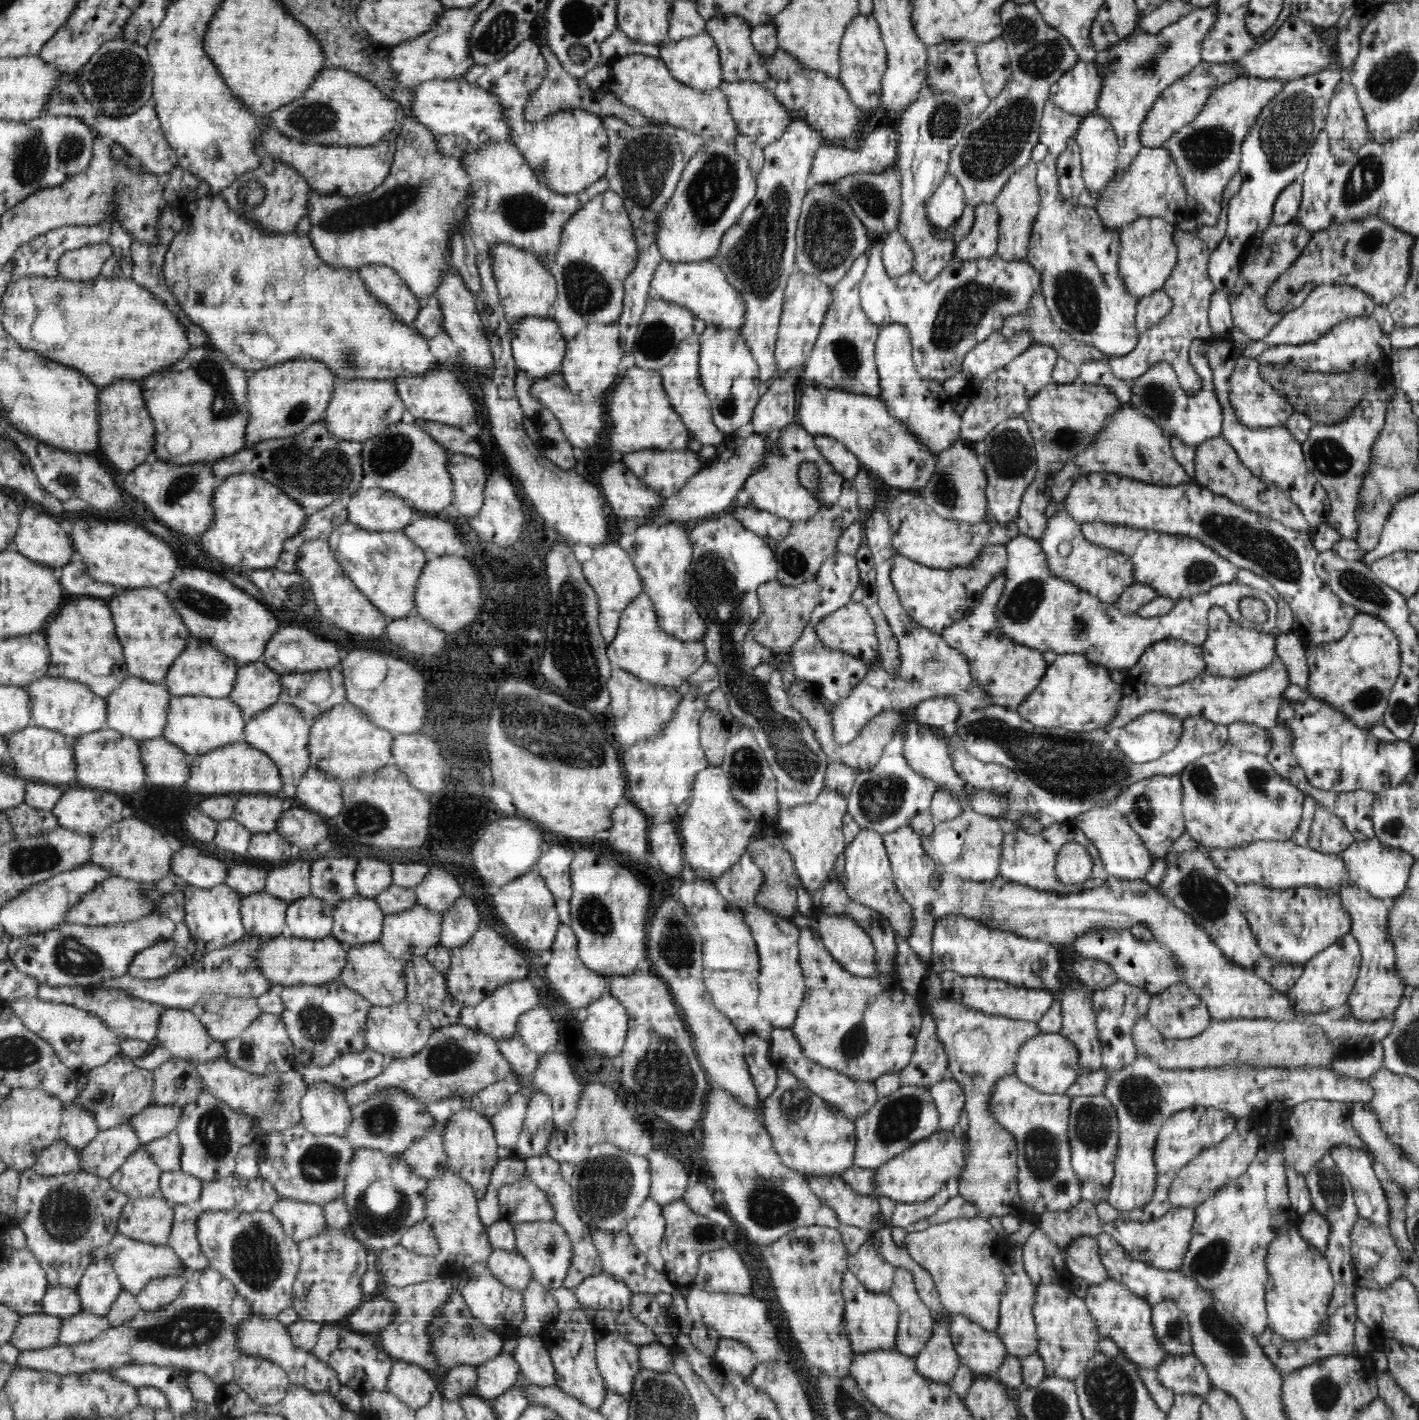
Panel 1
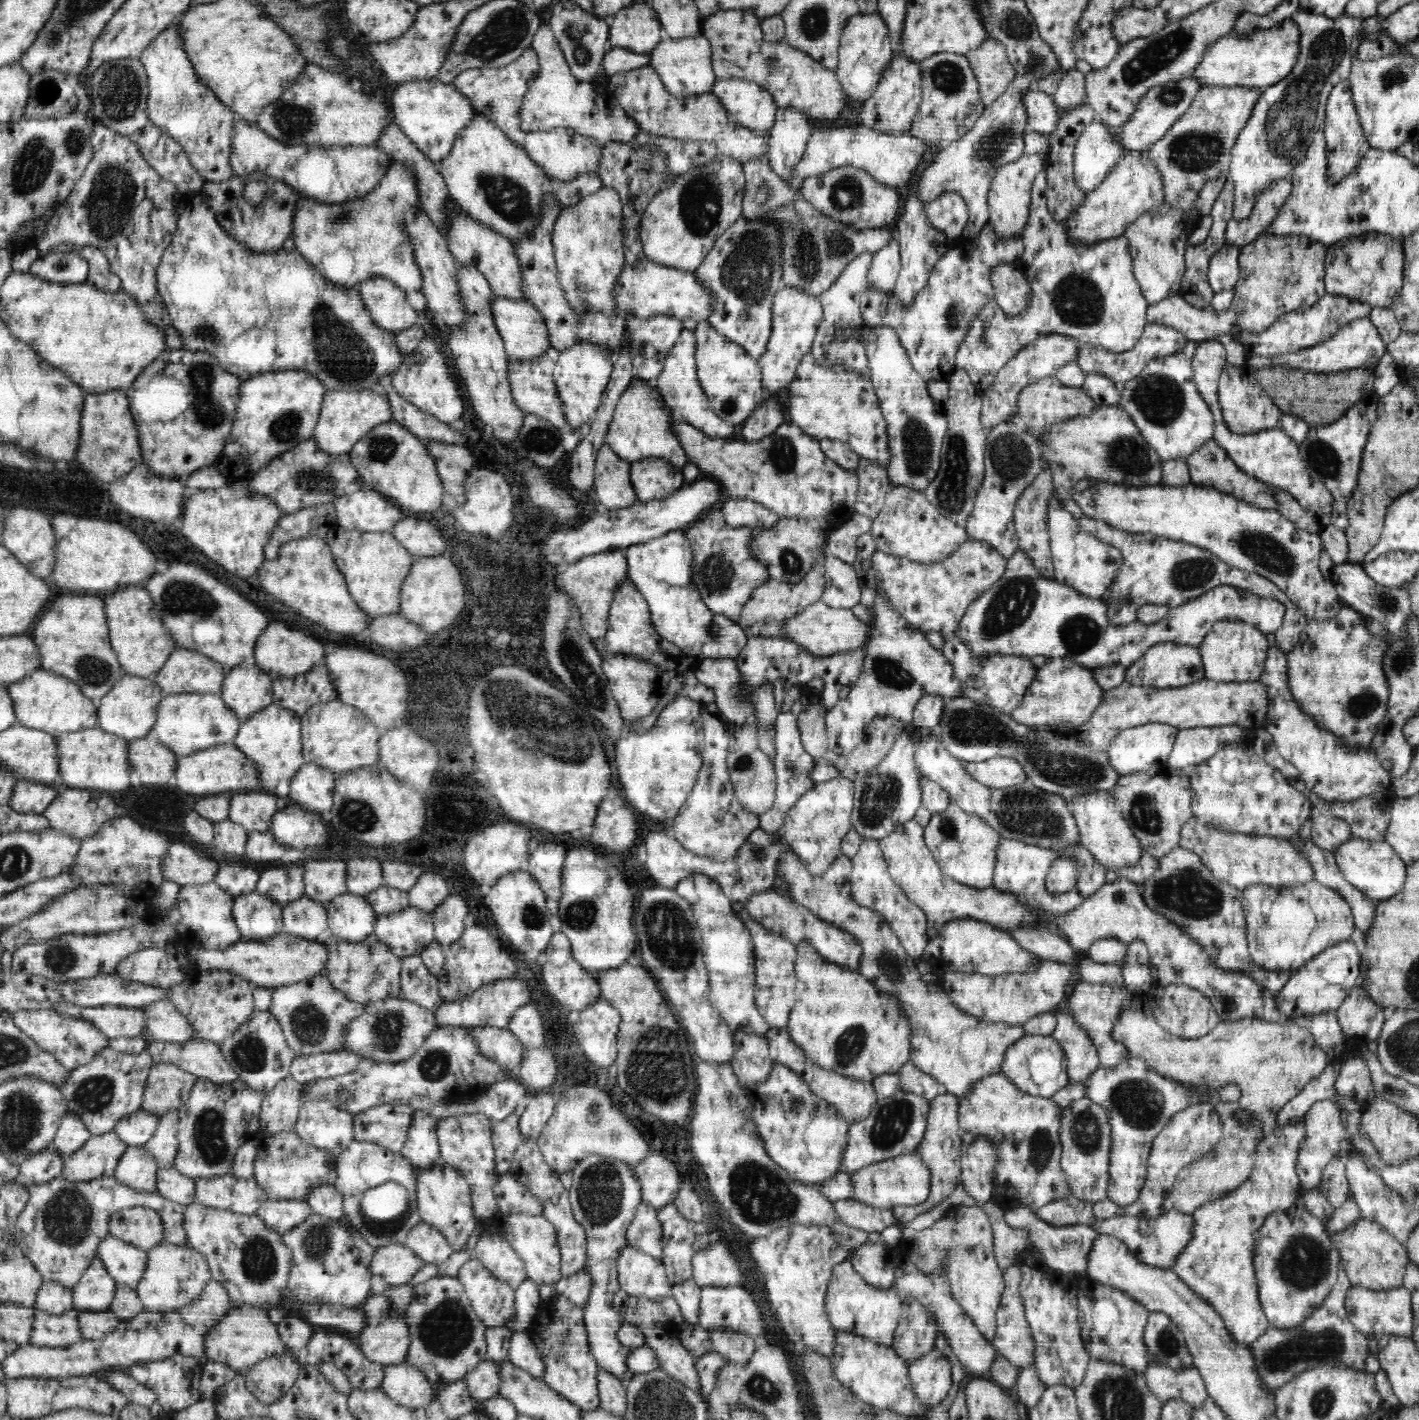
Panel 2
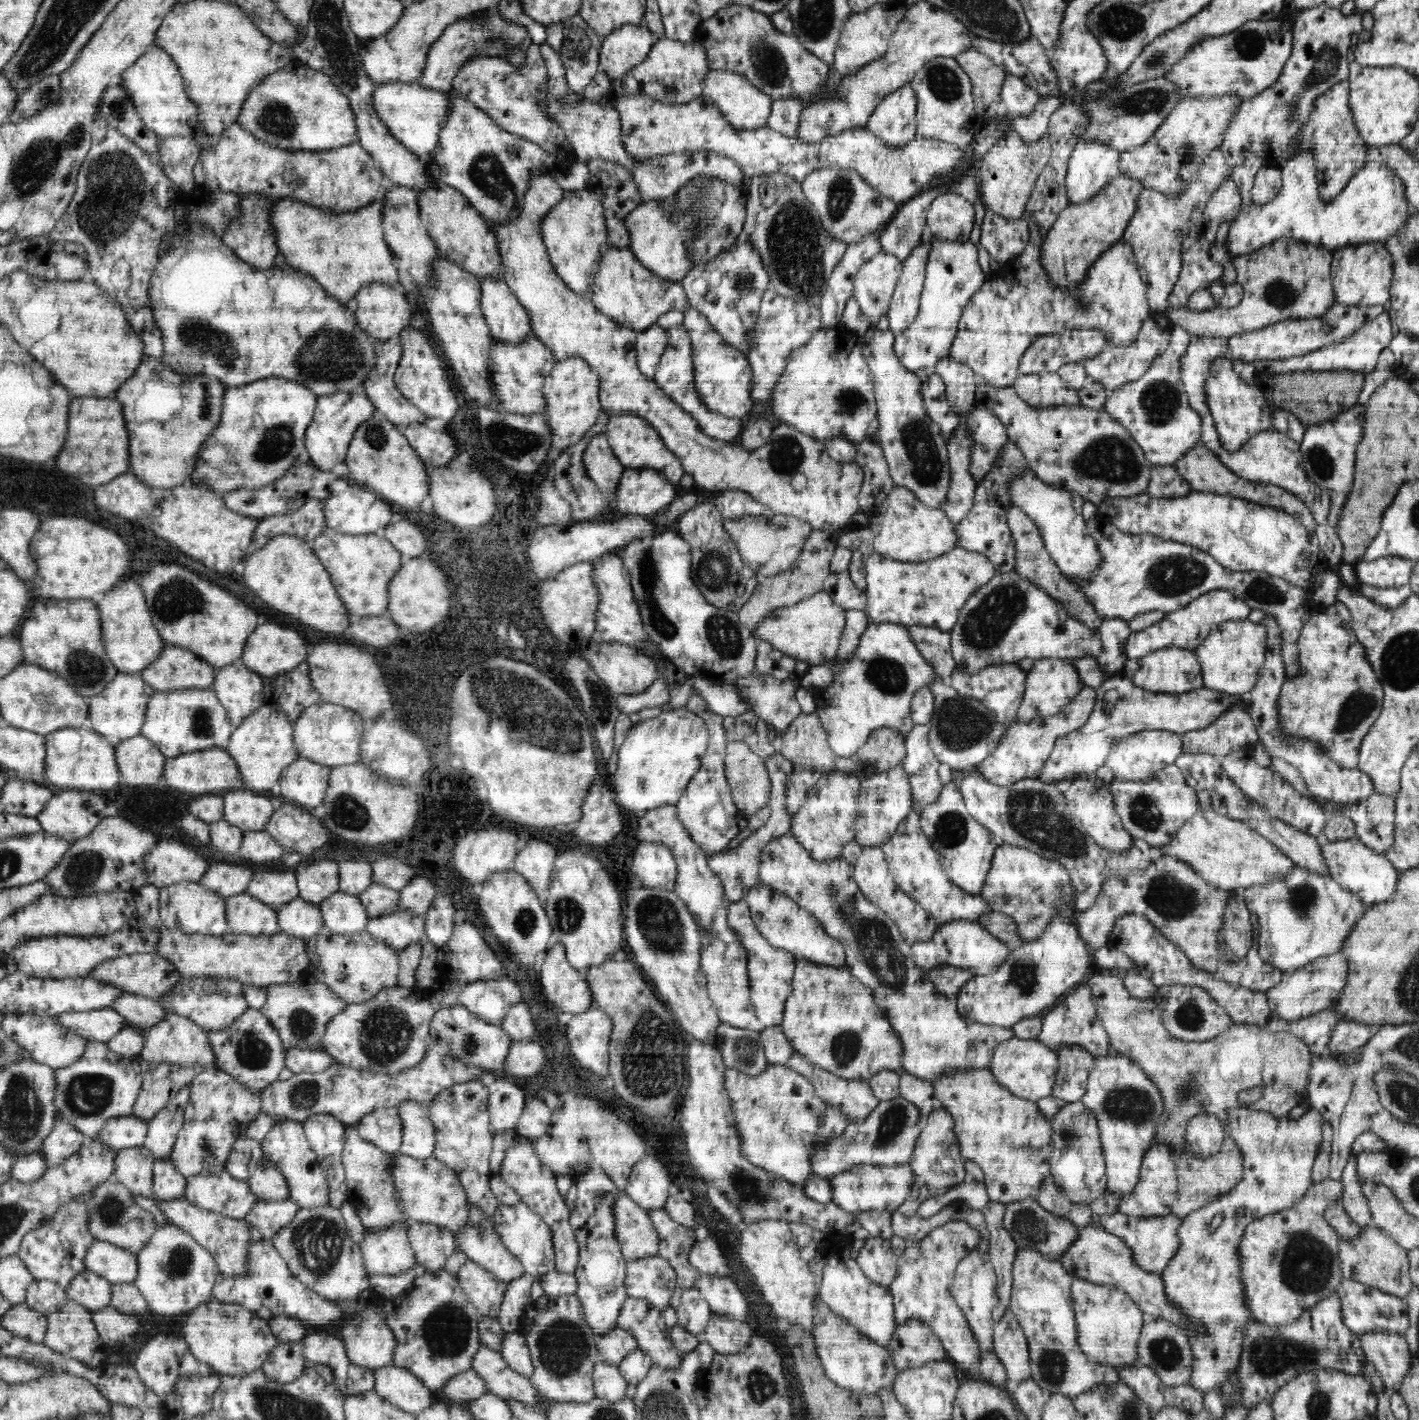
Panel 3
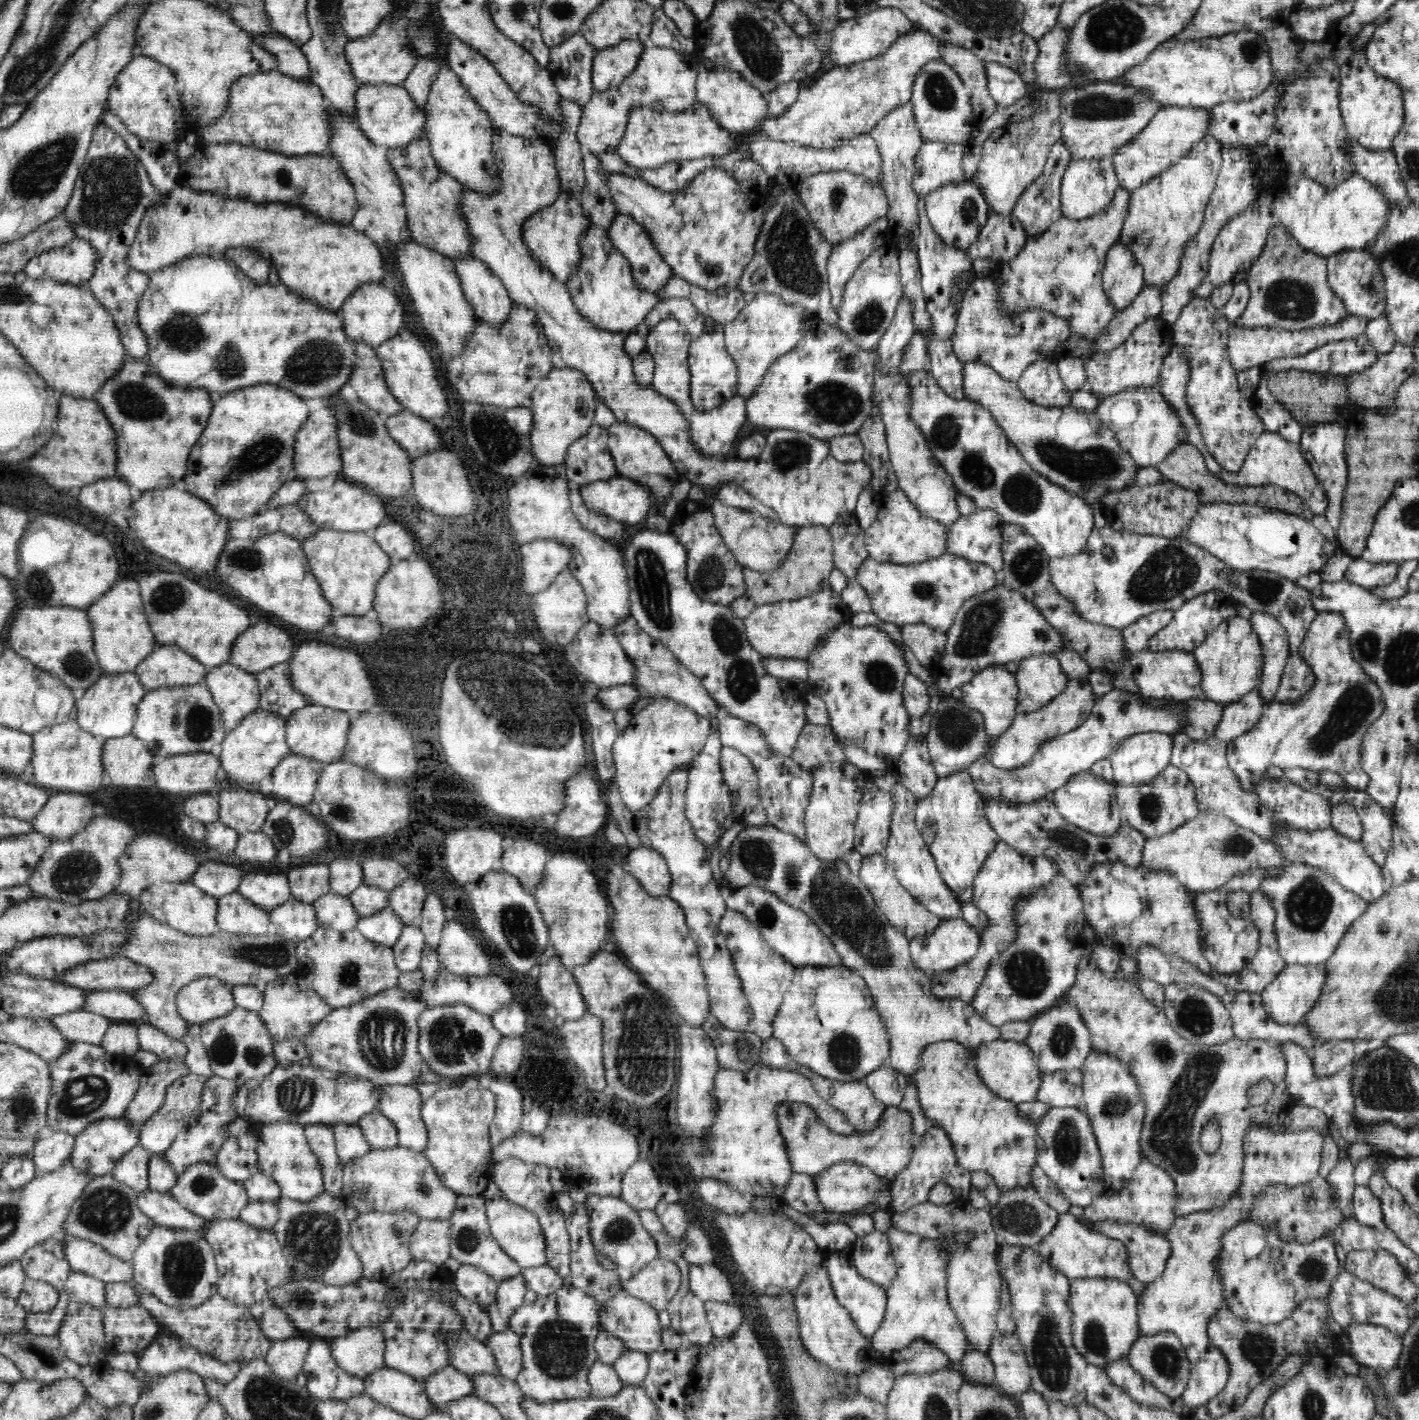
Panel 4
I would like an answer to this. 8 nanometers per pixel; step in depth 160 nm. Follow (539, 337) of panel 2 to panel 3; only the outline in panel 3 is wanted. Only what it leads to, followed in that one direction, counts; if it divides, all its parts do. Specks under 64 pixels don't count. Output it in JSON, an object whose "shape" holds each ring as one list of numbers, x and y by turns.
{"shape":[[481,280,481,311,494,340,520,344,533,333,532,318,505,281]]}

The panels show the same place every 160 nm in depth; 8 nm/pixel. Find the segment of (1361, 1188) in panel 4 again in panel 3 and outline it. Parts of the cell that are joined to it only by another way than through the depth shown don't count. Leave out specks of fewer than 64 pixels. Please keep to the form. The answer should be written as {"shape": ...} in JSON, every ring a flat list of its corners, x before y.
{"shape":[[1353,1151,1350,1152,1340,1181,1343,1186,1343,1193,1339,1202,1350,1219,1354,1223,1358,1223,1361,1228,1371,1224,1373,1219,1370,1216,1370,1209,1368,1209,1368,1203,1362,1192,1360,1182,1358,1182,1357,1157]]}

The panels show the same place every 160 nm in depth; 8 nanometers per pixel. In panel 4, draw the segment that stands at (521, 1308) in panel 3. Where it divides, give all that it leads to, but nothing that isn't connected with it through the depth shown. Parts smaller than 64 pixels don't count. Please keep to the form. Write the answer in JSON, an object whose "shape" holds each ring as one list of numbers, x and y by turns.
{"shape":[[522,1273,499,1283,492,1307,486,1306,494,1332,507,1331,510,1328,510,1316,525,1303,527,1290,526,1280]]}

